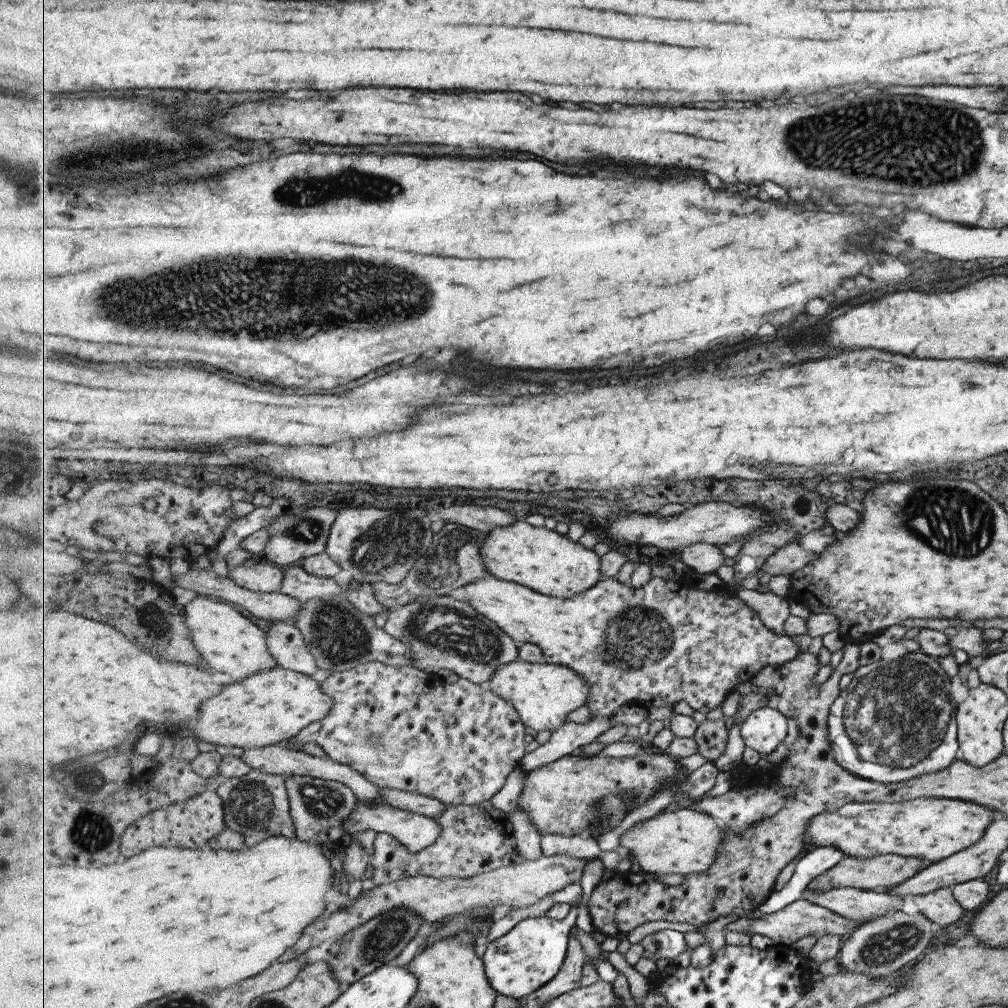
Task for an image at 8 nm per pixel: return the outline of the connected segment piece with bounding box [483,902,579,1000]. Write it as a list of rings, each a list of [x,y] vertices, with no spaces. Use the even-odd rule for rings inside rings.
[[[574,902],[570,906],[572,910],[566,920],[528,918],[507,935],[491,940],[483,960],[489,980],[499,994],[520,1000],[557,979],[558,974],[566,967],[572,928],[576,927],[578,920],[578,903]]]

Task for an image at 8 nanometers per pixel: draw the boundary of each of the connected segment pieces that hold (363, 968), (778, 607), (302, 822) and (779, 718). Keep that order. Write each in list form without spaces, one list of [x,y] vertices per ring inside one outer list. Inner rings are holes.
[[[393,909],[342,937],[336,960],[332,962],[331,967],[343,986],[346,989],[350,988],[356,982],[362,981],[362,978],[381,970],[384,966],[394,964],[396,958],[406,950],[406,946],[418,936],[423,922],[424,919],[413,911]]]
[[[737,590],[738,596],[761,614],[765,624],[776,633],[790,635],[785,625],[792,617],[791,600],[765,590]]]
[[[292,776],[286,778],[291,799],[291,813],[297,825],[299,840],[317,843],[334,850],[334,844],[344,840],[347,821],[359,808],[358,796],[346,784],[339,781],[328,781],[310,776]]]
[[[777,705],[758,710],[741,727],[746,746],[765,756],[772,755],[788,738],[788,719]]]

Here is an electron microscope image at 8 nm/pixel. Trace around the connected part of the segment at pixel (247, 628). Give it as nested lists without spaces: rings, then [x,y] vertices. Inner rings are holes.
[[[197,596],[187,604],[186,622],[192,630],[194,647],[203,654],[213,671],[226,672],[237,682],[244,682],[264,671],[280,666],[268,646],[268,632],[242,615],[236,606],[206,596]]]

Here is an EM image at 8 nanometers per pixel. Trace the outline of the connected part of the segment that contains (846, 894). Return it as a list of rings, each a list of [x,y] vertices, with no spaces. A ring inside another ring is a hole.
[[[853,887],[834,888],[822,893],[807,889],[803,898],[846,919],[862,922],[901,911],[903,904],[902,897],[890,895],[886,890],[864,891]]]

